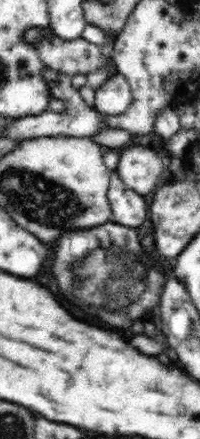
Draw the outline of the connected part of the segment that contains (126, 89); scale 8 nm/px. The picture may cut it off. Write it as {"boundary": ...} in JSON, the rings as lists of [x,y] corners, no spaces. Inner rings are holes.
{"boundary":[[[112,73],[102,85],[94,91],[94,108],[102,114],[122,115],[133,102],[133,91],[127,79],[120,73]]]}

